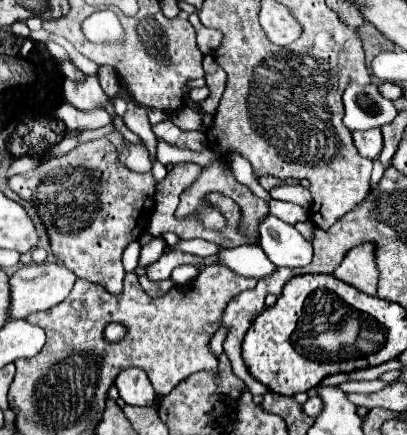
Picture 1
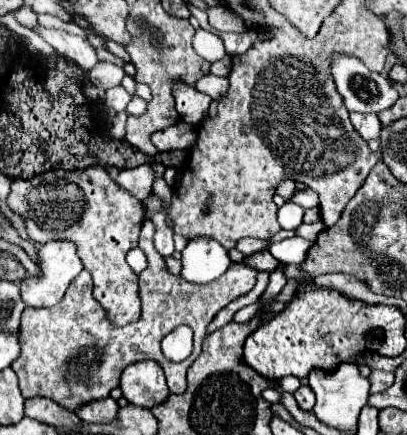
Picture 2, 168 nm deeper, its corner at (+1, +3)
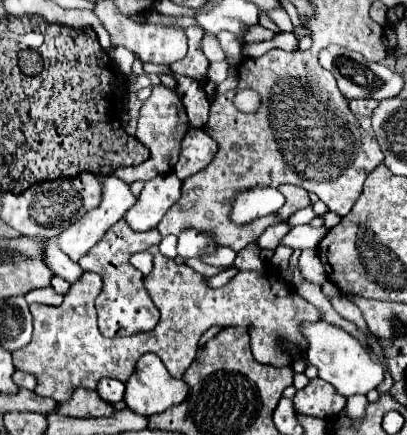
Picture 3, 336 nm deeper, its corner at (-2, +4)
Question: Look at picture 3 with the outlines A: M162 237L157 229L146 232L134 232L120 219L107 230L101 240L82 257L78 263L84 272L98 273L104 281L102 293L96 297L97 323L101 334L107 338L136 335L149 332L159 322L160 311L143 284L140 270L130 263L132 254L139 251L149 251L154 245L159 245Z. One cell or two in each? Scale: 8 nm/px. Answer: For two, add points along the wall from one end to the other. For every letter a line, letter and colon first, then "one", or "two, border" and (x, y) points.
A: one

